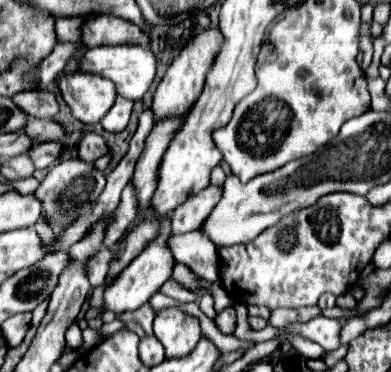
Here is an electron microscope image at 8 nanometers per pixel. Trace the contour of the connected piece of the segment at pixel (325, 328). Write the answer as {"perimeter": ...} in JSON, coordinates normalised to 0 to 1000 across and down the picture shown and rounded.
{"perimeter":[[[811,849],[780,871],[744,871],[734,882],[734,892],[760,892],[760,898],[811,919],[831,941],[862,941],[867,909],[872,909],[872,871],[847,860],[847,855]]]}

